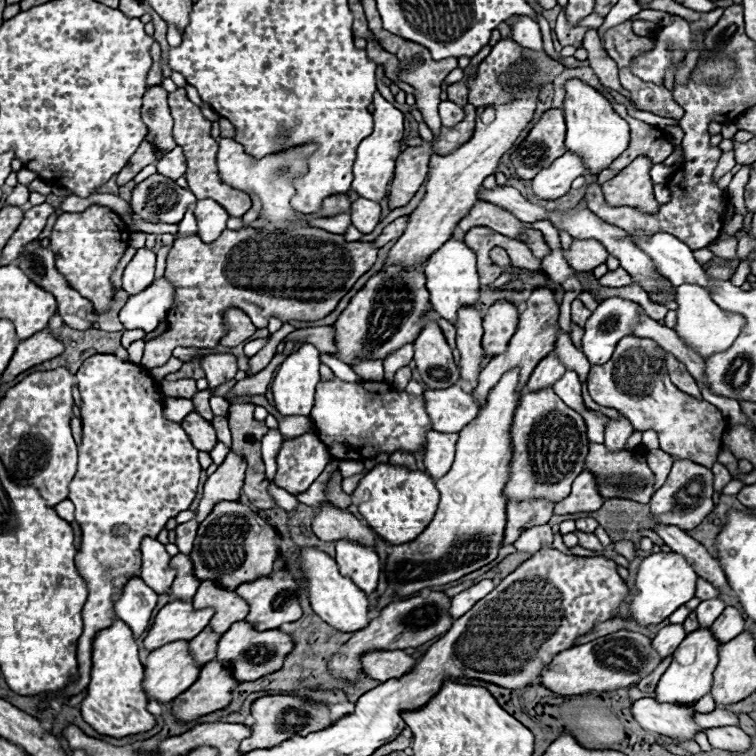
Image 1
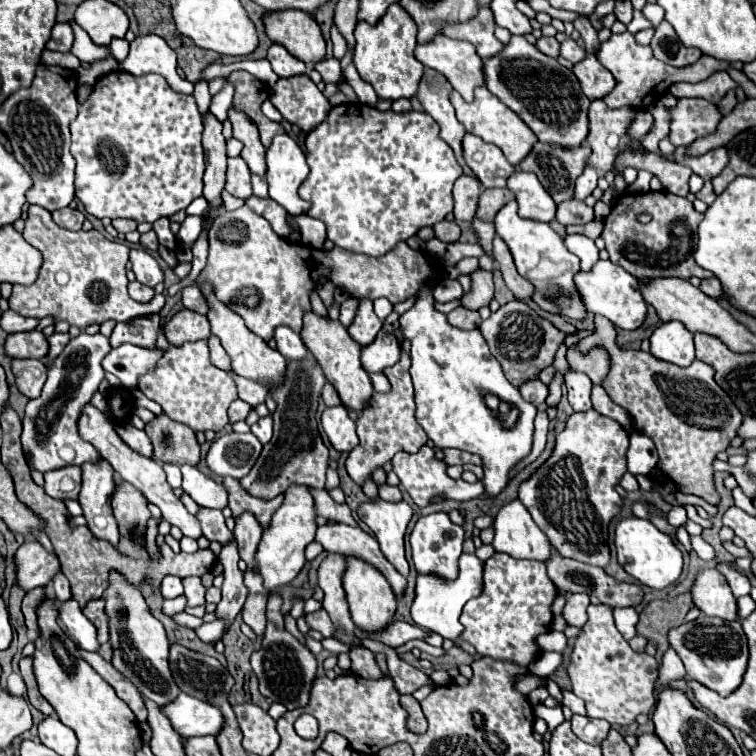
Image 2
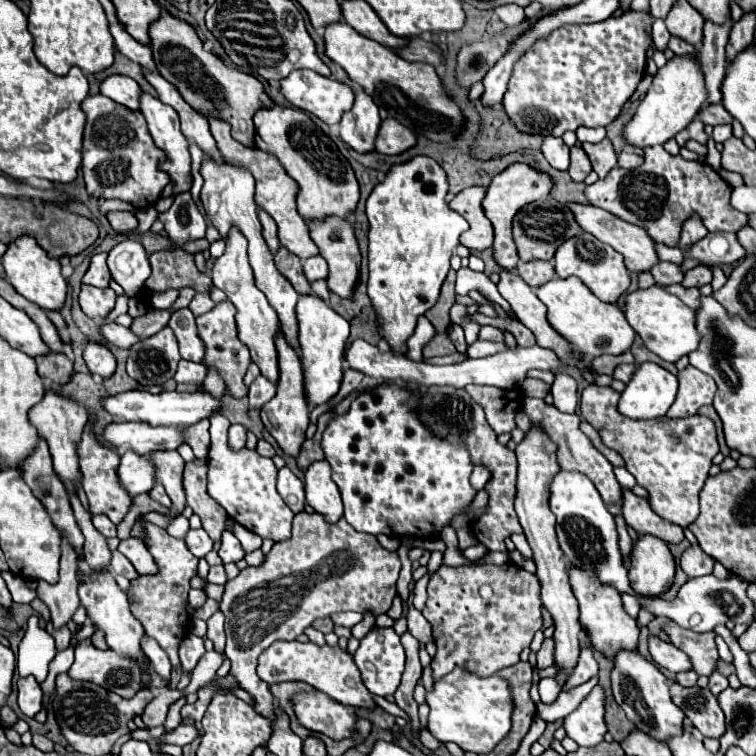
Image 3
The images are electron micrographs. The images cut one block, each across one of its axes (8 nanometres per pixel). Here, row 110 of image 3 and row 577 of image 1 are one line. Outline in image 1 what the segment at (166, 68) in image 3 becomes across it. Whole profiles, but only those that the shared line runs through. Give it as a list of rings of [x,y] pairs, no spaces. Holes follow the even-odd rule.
[[[220,502],[212,514],[200,522],[196,546],[190,552],[194,574],[200,580],[214,580],[228,590],[236,590],[244,582],[254,582],[258,576],[270,574],[278,558],[276,530],[260,518],[250,506],[240,502]]]

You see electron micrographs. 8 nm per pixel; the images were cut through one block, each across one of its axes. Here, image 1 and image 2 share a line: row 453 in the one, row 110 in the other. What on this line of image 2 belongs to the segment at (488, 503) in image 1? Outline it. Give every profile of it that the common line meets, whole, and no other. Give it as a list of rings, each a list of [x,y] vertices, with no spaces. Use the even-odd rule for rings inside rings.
[[[486,86],[476,88],[476,96],[474,96],[472,104],[464,102],[464,98],[458,92],[452,92],[450,102],[456,108],[456,116],[464,124],[464,128],[468,132],[480,136],[484,142],[496,144],[512,166],[518,166],[528,156],[528,152],[534,148],[534,144],[538,142],[538,138],[532,134],[532,130],[528,130],[528,126],[524,126],[524,122],[520,122],[520,118],[516,118],[516,112],[508,110],[494,94],[490,94],[490,90]]]

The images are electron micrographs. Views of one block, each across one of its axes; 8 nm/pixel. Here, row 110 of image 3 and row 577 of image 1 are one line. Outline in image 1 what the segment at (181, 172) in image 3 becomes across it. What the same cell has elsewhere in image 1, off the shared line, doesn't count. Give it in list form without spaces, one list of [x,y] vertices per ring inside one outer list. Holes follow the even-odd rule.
[[[144,538],[142,540],[142,580],[152,588],[156,590],[156,594],[168,594],[170,592],[170,586],[176,578],[176,570],[170,566],[170,560],[172,556],[166,552],[166,546],[160,544],[158,540],[154,538]]]

